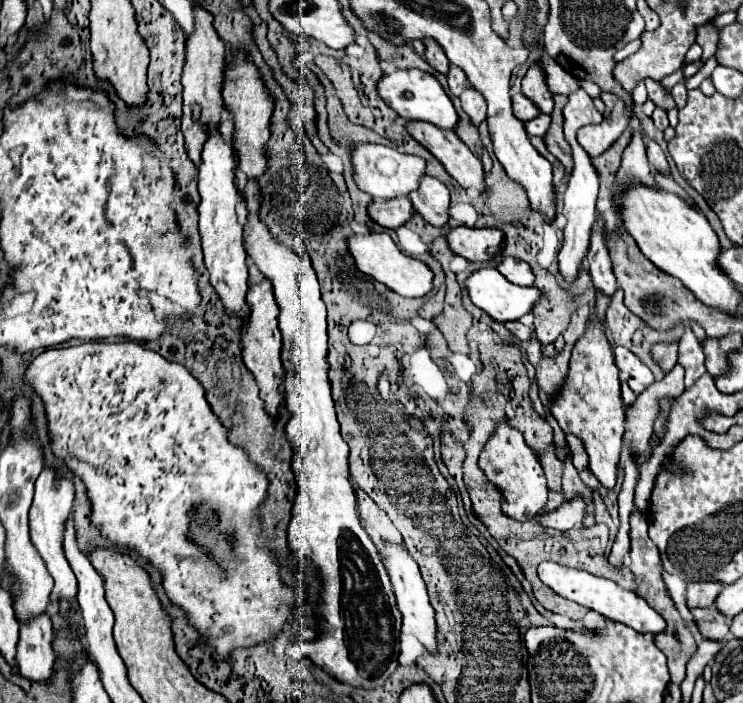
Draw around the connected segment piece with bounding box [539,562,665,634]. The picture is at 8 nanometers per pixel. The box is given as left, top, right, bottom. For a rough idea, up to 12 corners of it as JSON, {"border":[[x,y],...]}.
{"border":[[543,562],[559,596],[637,632],[665,620],[641,596],[585,570]]}

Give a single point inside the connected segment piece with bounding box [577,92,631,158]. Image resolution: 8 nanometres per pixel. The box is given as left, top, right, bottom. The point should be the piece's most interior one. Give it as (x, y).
(594, 139)

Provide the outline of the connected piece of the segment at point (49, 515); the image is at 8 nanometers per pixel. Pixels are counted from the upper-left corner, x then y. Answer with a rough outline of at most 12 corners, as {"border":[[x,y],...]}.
{"border":[[45,466],[29,510],[31,540],[55,580],[51,608],[75,598],[63,554],[75,500],[71,478]]}

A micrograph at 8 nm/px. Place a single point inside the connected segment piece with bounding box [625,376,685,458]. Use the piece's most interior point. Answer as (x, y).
(640, 417)

